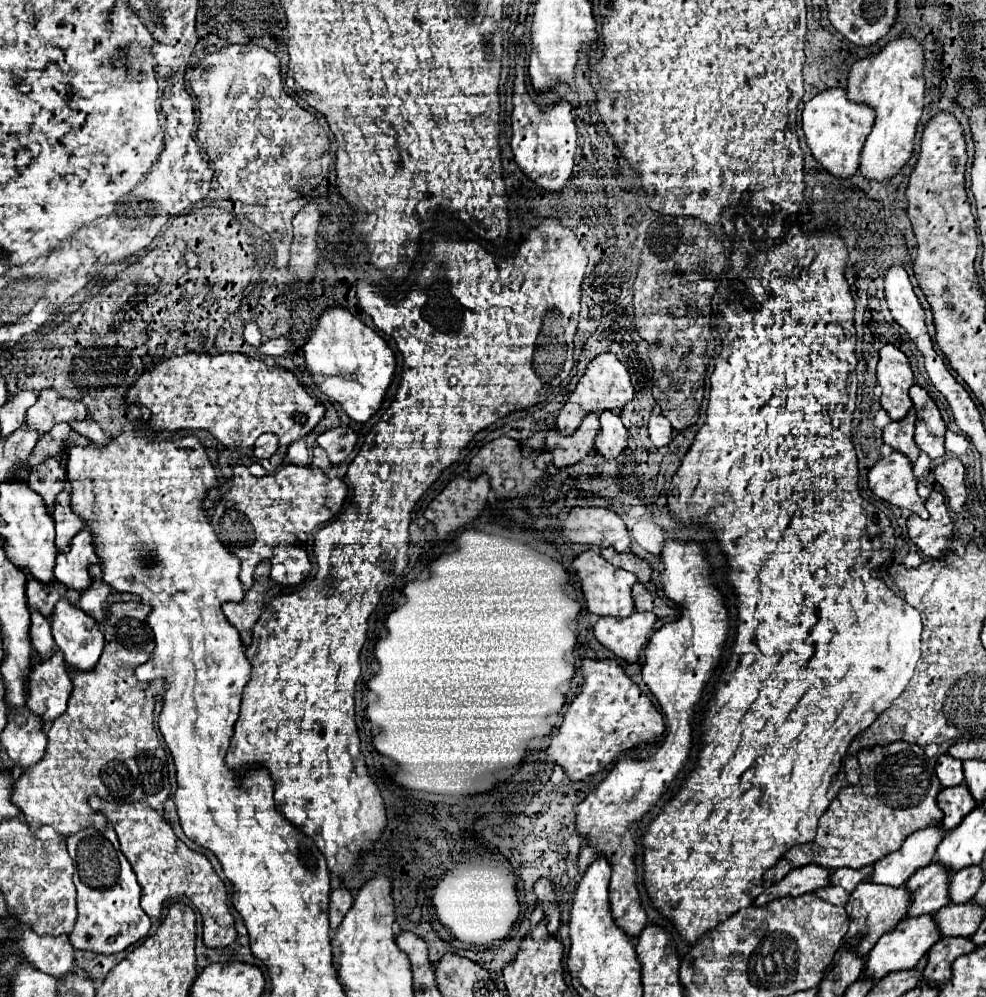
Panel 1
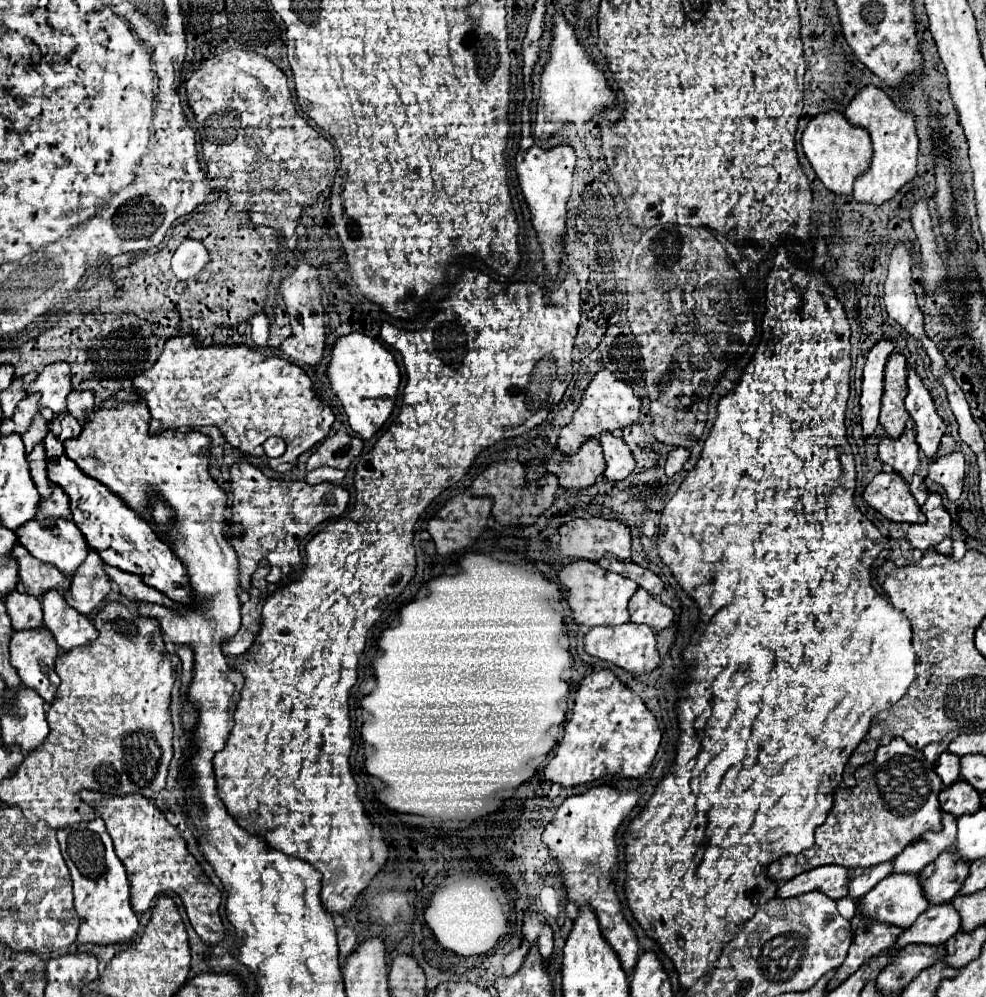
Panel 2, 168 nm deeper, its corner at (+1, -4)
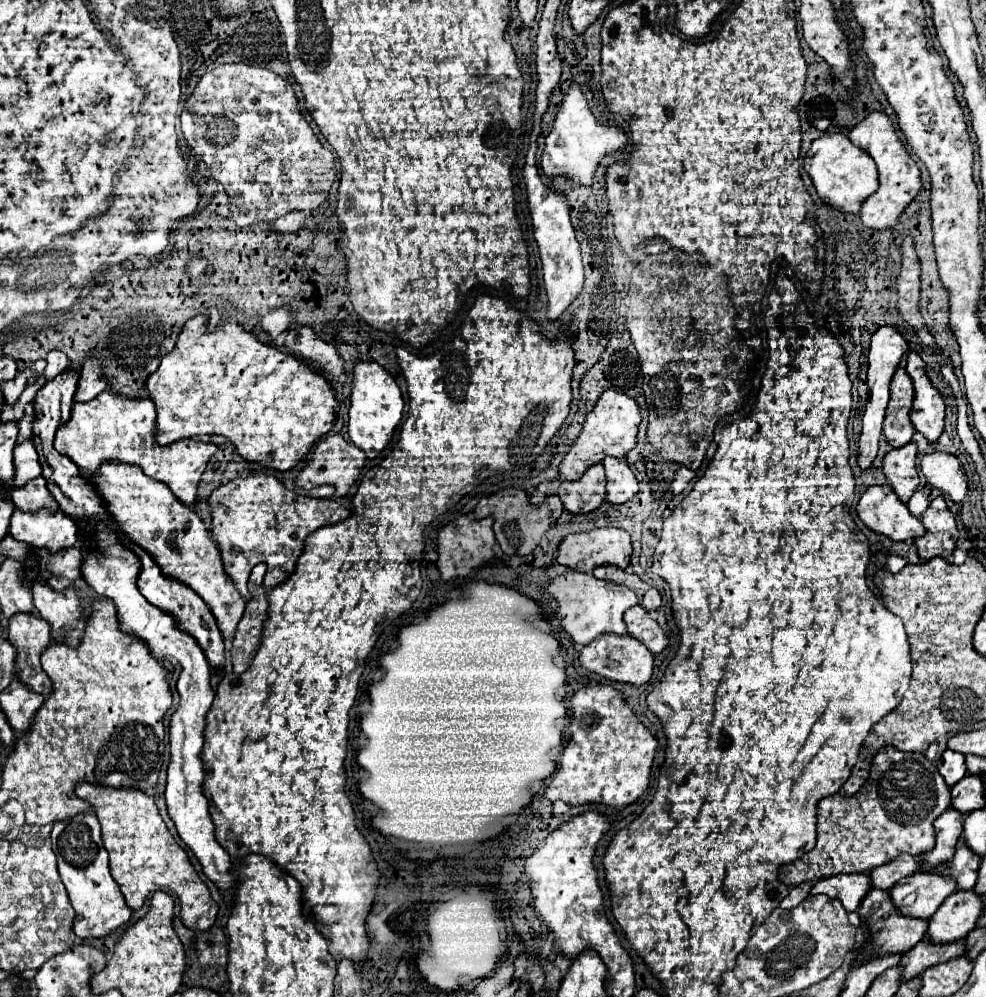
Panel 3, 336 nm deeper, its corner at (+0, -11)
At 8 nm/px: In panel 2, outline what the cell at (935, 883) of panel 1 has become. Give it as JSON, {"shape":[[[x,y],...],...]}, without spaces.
{"shape":[[[955,849],[943,851],[933,863],[929,863],[921,871],[921,885],[925,897],[929,899],[931,905],[949,903],[963,887],[967,875],[969,875],[969,863],[959,859],[955,855]]]}

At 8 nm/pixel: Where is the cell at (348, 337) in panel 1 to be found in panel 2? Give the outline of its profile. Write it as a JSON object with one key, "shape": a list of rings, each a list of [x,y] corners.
{"shape":[[[351,333],[335,343],[327,375],[331,389],[343,403],[351,429],[361,439],[371,439],[383,427],[395,407],[401,379],[393,355],[377,339],[371,339],[361,333]]]}

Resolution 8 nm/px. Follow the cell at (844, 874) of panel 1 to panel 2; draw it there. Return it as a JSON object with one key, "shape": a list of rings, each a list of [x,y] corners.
{"shape":[[[893,859],[887,863],[879,863],[871,869],[859,869],[859,873],[851,875],[851,887],[849,887],[849,897],[851,899],[859,899],[863,897],[867,891],[871,891],[881,879],[885,879],[887,875],[893,873]]]}

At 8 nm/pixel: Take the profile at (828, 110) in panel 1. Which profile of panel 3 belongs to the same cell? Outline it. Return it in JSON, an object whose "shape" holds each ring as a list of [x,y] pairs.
{"shape":[[[826,134],[812,142],[804,158],[804,168],[810,174],[820,198],[842,212],[858,212],[860,204],[876,190],[878,170],[872,156],[860,150],[844,134]]]}

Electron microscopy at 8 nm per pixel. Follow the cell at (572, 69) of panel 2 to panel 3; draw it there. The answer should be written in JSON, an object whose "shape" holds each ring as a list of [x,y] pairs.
{"shape":[[[572,82],[564,92],[562,102],[558,104],[552,130],[546,136],[546,146],[542,154],[542,170],[546,176],[568,176],[580,184],[592,184],[592,174],[600,164],[600,156],[606,152],[616,152],[626,144],[626,134],[618,126],[604,126],[592,114],[588,100],[578,82]]]}

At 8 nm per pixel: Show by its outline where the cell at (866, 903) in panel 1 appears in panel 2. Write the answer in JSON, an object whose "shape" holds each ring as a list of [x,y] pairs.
{"shape":[[[891,873],[889,877],[885,877],[883,881],[879,881],[875,885],[875,889],[871,889],[861,901],[859,901],[859,911],[869,917],[869,919],[877,919],[877,921],[887,921],[893,923],[897,927],[911,927],[911,923],[923,913],[927,911],[929,903],[927,897],[923,895],[923,887],[919,883],[919,875],[913,873]]]}

